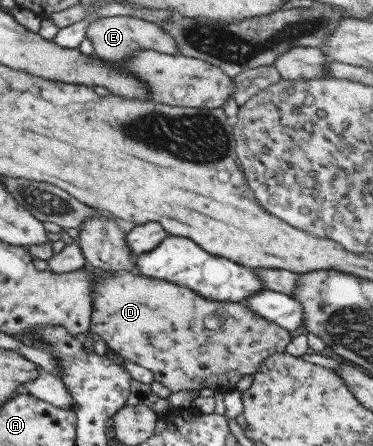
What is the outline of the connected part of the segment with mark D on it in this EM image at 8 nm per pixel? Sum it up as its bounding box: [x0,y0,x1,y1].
[79,264,292,394]

